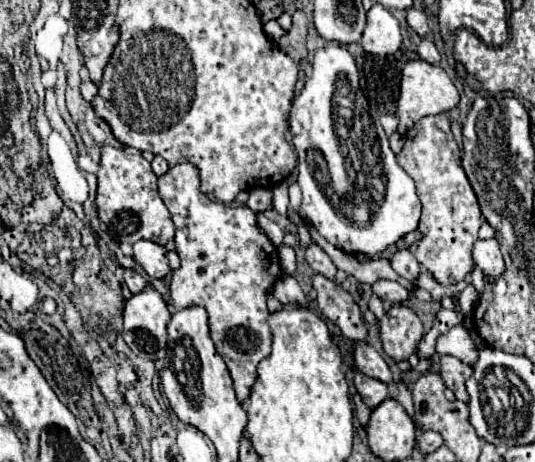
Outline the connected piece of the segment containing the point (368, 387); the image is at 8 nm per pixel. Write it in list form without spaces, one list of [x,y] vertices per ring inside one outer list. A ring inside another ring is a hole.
[[[356,372],[354,384],[356,384],[356,390],[368,408],[376,408],[380,402],[384,402],[388,398],[388,384],[380,382],[376,378],[370,378],[362,372]]]

